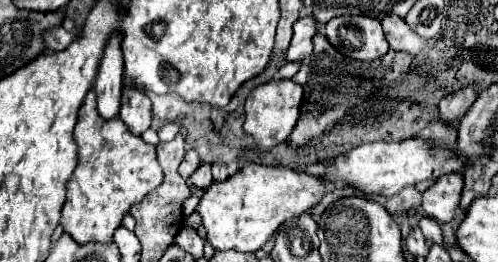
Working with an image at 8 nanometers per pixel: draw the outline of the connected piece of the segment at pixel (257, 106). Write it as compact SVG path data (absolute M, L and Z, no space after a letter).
M290 78L284 80L270 80L262 86L256 86L250 96L246 98L246 122L244 130L254 136L256 144L262 148L274 148L288 140L290 132L294 130L298 116L300 116L300 104L302 104L302 86L292 82Z

